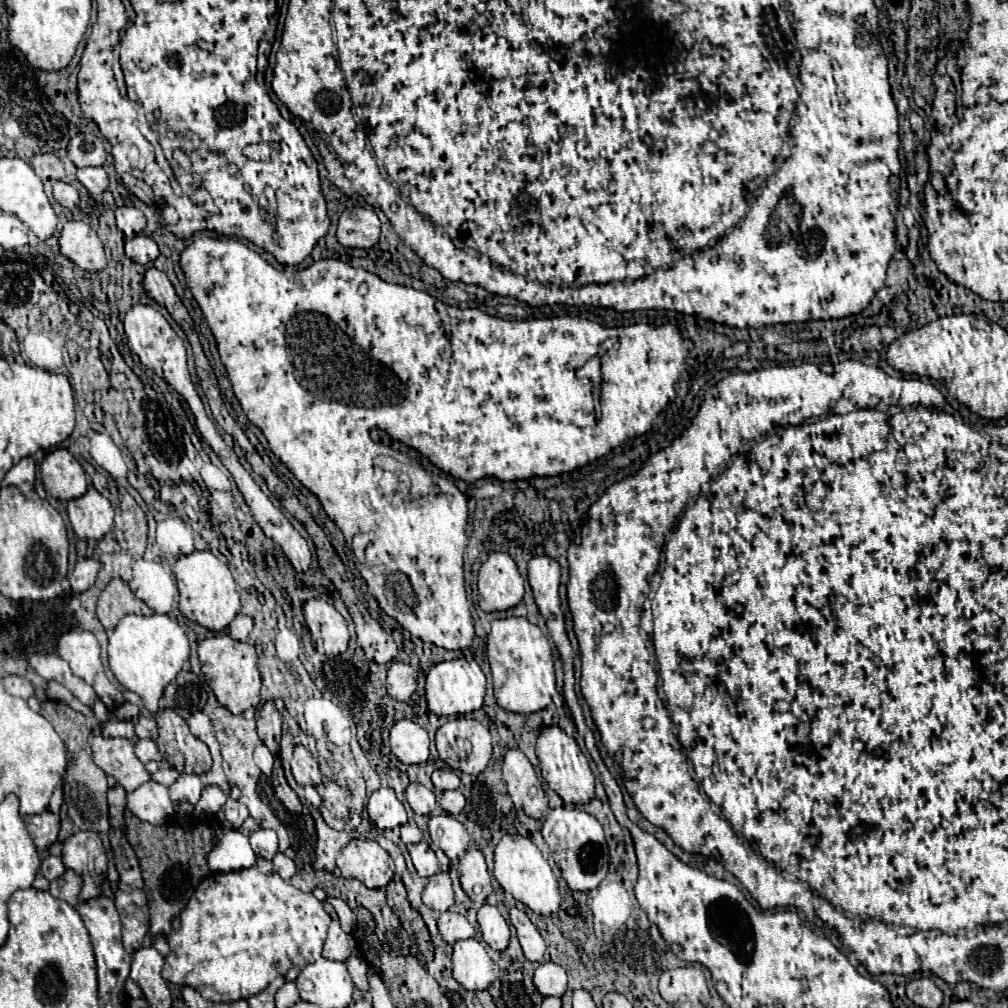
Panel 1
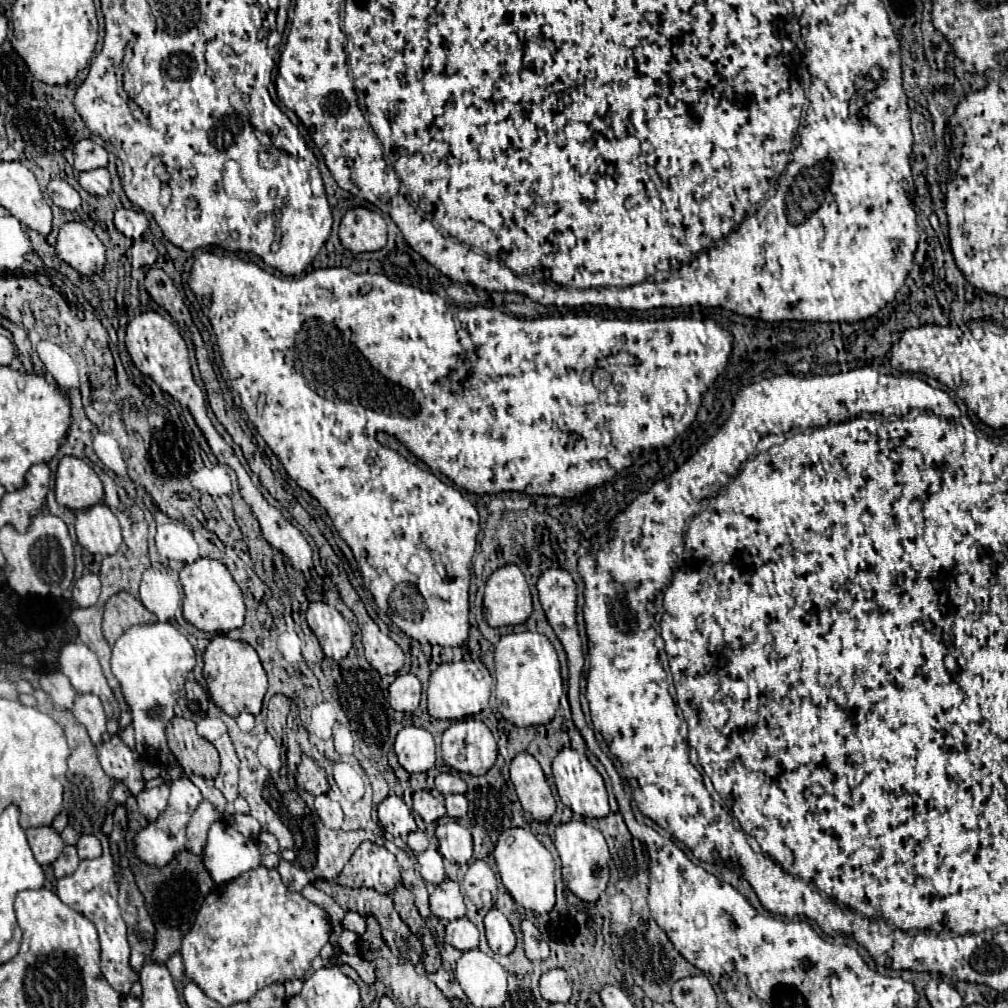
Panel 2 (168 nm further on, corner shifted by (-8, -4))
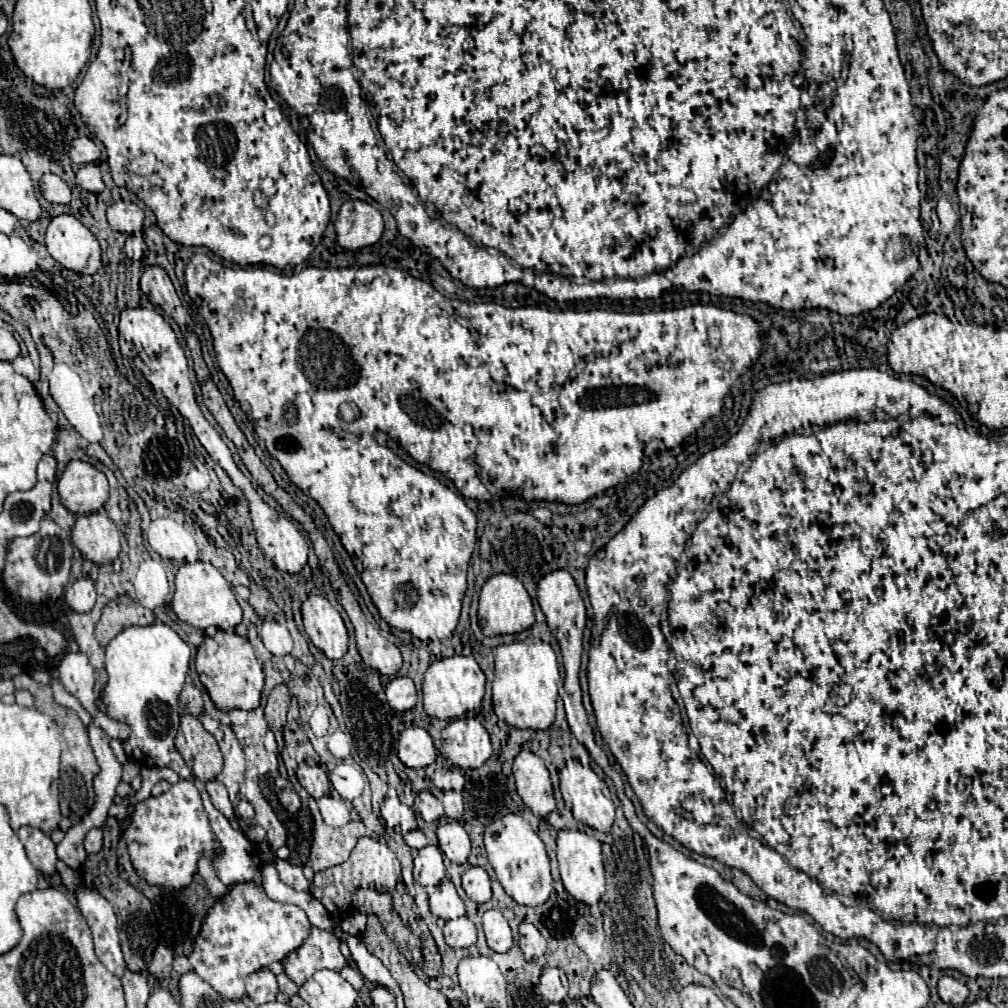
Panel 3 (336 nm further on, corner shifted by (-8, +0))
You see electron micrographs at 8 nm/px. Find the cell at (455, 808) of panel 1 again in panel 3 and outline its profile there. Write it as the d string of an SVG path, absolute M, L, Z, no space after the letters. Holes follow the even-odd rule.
M446 791L444 792L444 798L442 798L442 804L444 804L444 813L448 818L454 818L454 820L460 820L464 816L464 798L461 792Z

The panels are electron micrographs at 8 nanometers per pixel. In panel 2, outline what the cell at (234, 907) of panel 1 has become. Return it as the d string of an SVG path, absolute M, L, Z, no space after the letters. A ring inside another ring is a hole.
M260 866L252 872L240 874L228 884L216 886L206 896L196 916L196 924L182 940L184 950L180 950L180 954L184 954L184 976L222 1006L248 1002L258 990L270 984L304 978L312 968L312 960L320 954L324 944L328 944L332 934L330 928L330 914L324 908L306 900L300 892L288 890L276 868Z

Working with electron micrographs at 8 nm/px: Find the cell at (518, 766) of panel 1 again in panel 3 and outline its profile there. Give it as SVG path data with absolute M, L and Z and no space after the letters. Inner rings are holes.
M524 750L516 756L512 772L522 802L532 810L534 816L538 818L548 816L556 808L556 802L554 802L552 782L544 766L544 760L538 758L534 752Z

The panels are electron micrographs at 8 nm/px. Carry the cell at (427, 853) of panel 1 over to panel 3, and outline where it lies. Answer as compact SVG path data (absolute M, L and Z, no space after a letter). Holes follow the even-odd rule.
M424 846L414 856L414 880L422 886L436 886L444 880L446 868L442 864L442 852L436 846Z

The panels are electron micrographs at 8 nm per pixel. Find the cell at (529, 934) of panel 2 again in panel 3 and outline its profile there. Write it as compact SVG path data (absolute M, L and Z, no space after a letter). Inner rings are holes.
M520 924L520 950L528 962L538 960L546 952L546 940L532 924Z

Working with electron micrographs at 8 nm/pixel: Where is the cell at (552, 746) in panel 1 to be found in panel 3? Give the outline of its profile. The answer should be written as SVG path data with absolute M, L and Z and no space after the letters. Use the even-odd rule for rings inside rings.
M578 760L566 762L560 770L560 790L566 802L570 796L570 810L578 822L600 832L610 832L614 824L614 802L606 782L592 768L582 766Z

